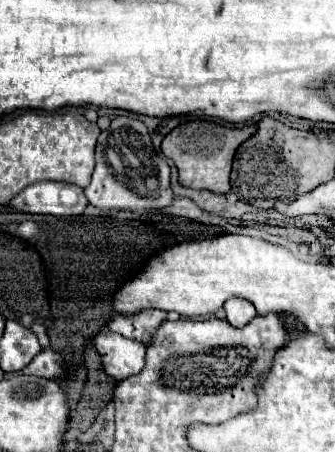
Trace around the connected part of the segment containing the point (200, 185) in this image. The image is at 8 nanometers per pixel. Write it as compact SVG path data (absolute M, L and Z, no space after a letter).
M187 121L185 125L179 125L173 129L161 143L161 149L165 157L169 157L175 167L179 169L179 183L189 189L207 189L213 193L229 193L229 173L231 173L231 161L237 151L237 147L249 139L255 133L255 125L247 127L227 127L215 121Z

